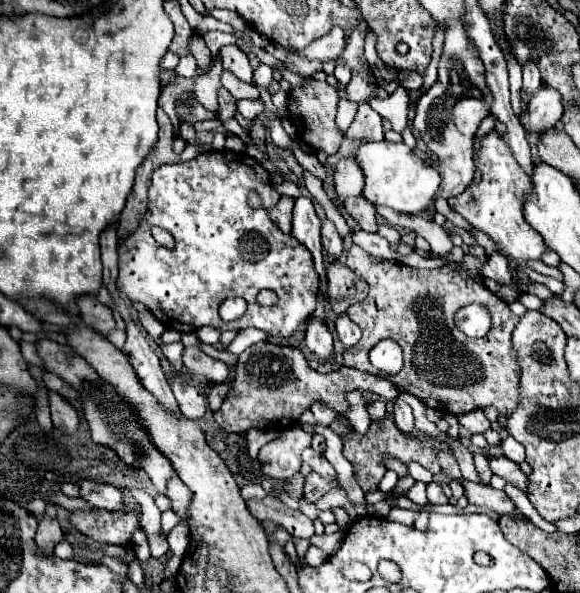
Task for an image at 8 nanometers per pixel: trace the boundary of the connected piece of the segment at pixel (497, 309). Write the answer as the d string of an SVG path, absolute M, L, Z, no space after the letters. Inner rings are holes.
M352 244L346 256L346 266L370 284L368 298L348 310L348 316L360 326L362 338L356 348L344 352L346 366L372 374L374 366L368 362L370 348L384 338L392 338L402 346L404 366L398 374L380 374L398 390L420 398L428 408L456 416L486 406L494 406L502 416L510 416L516 410L520 404L522 372L510 336L518 324L518 316L502 298L484 286L482 258L464 254L460 262L448 262L432 270L418 270L394 262L372 264L370 256ZM460 270L464 270L468 278L462 278ZM474 302L488 306L492 312L492 328L484 338L468 338L454 328L456 310Z

